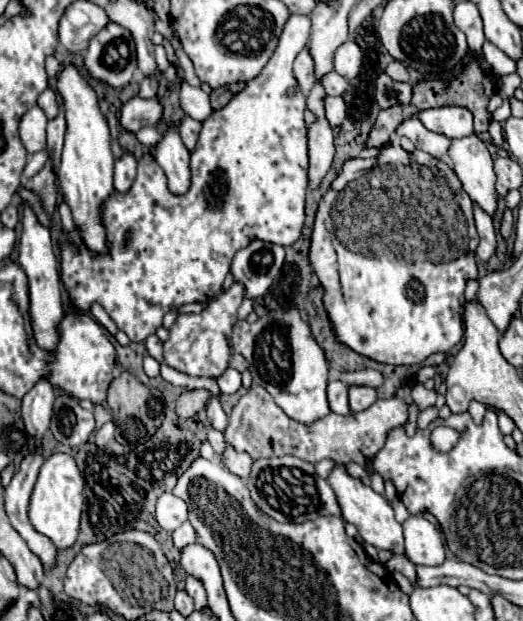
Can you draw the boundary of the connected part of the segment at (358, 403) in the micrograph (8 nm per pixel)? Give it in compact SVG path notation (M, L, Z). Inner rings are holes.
M349 386L349 406L353 412L369 408L377 400L377 390L369 386Z

